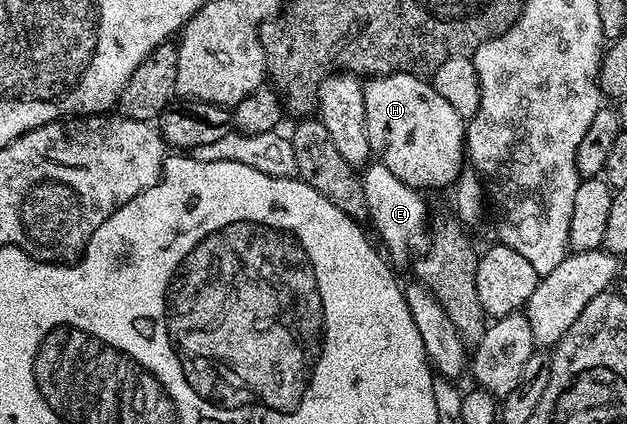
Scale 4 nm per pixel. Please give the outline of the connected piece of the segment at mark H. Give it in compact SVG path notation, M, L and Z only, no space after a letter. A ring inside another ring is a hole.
M381 74L369 82L363 87L366 136L378 162L416 191L451 187L466 166L466 119L423 77Z

